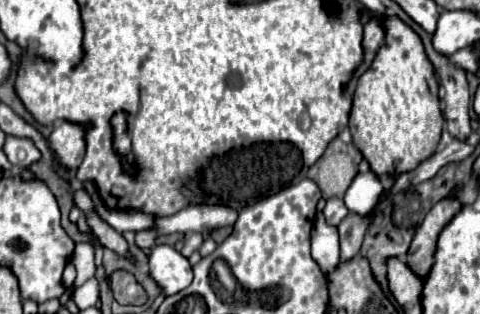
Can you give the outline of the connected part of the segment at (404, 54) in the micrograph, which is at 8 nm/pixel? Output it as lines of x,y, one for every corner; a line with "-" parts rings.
387,17
385,31
385,45
357,81
349,129
371,171
379,177
395,177
413,171
437,151
445,119
439,99
439,77
425,55
419,35
397,17

